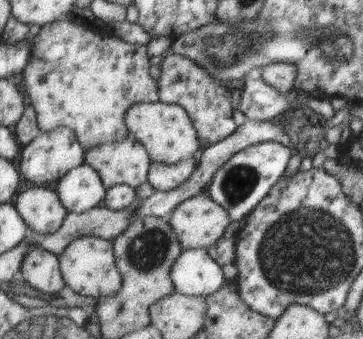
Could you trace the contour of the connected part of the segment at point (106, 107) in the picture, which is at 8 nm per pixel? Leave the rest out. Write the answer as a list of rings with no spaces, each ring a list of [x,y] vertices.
[[[66,16],[57,23],[40,27],[28,37],[30,41],[35,41],[36,49],[33,59],[23,69],[21,86],[27,91],[41,133],[57,127],[71,127],[85,150],[103,143],[122,142],[129,135],[125,125],[126,111],[135,103],[157,103],[157,87],[149,77],[146,45],[126,43],[103,26],[90,28],[75,25]]]

